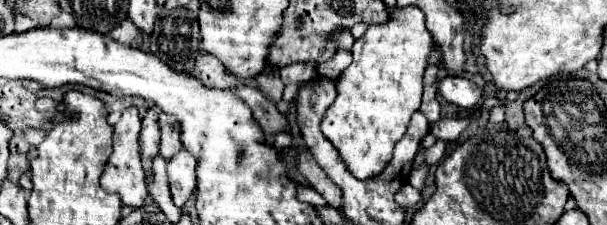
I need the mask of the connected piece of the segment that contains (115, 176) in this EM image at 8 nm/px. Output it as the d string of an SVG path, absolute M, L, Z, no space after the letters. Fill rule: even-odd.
M128 108L122 112L120 120L114 126L114 152L112 158L102 174L102 188L110 194L118 194L124 206L130 208L140 208L148 196L146 190L146 182L144 182L144 168L140 162L140 144L138 144L138 136L140 136L140 114L136 108Z

